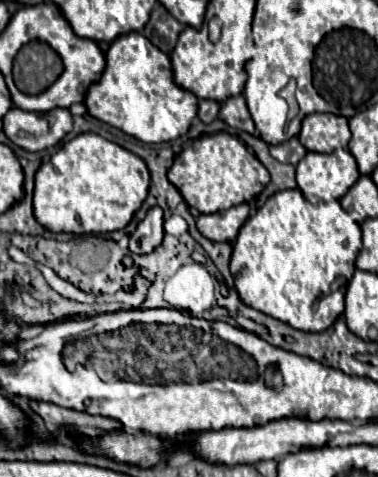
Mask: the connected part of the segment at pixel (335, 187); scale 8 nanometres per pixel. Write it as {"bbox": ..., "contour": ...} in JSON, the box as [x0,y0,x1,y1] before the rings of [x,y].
{"bbox":[296,149,360,201],"contour":[[[348,149],[332,153],[306,153],[296,165],[298,189],[308,201],[342,199],[360,177],[356,159]]]}

